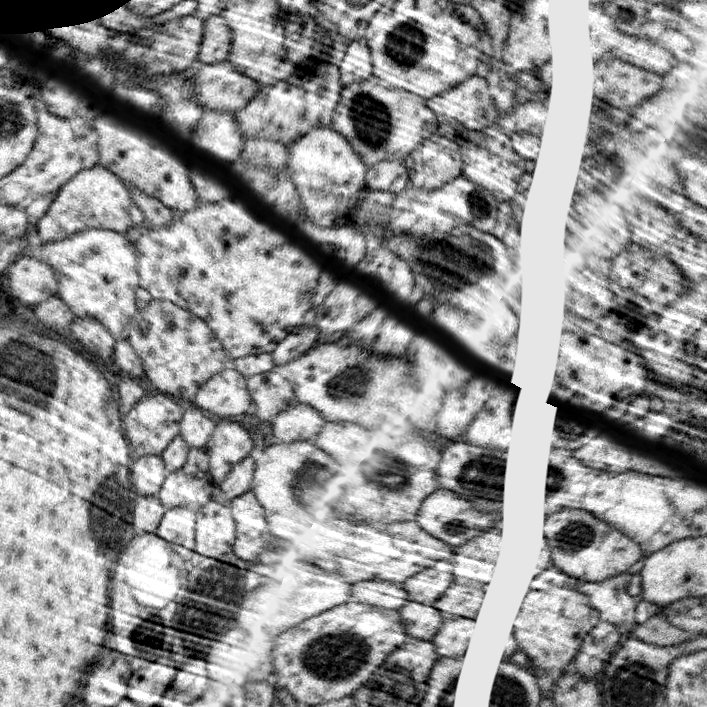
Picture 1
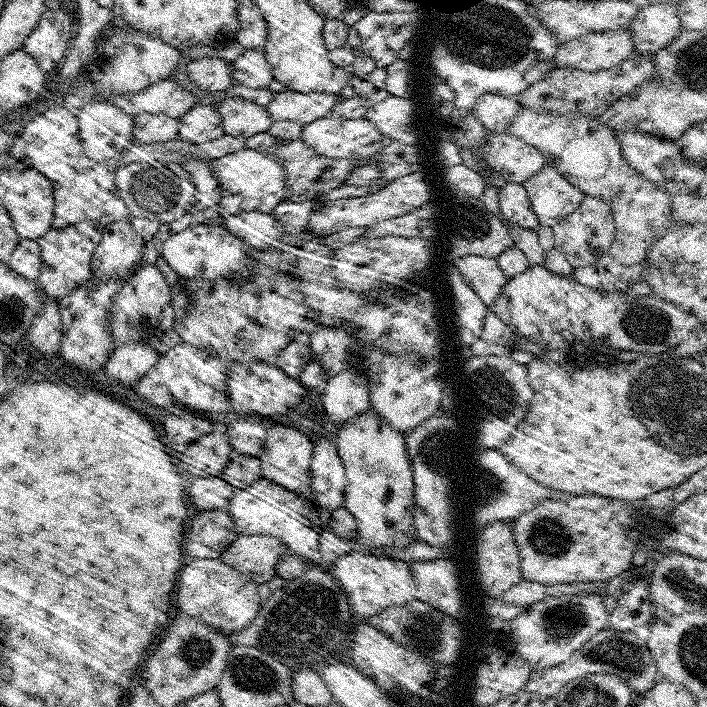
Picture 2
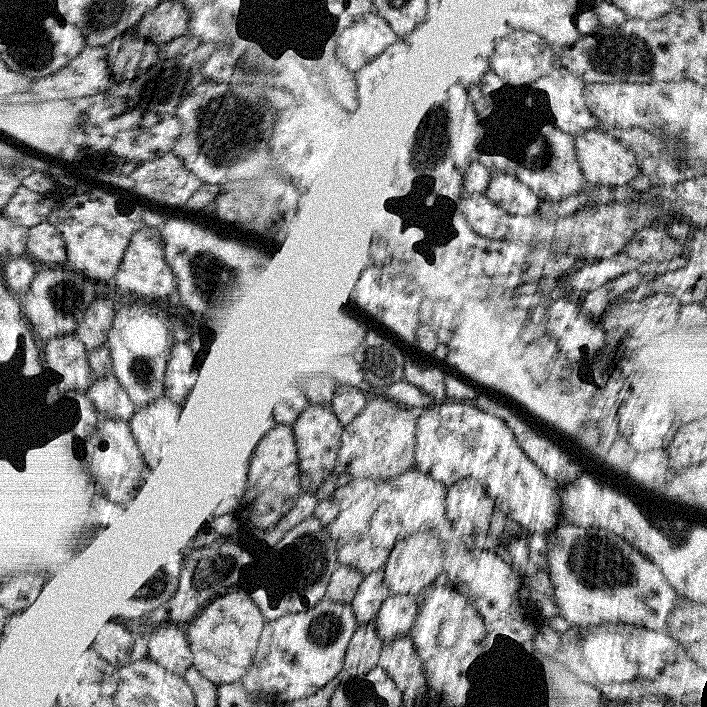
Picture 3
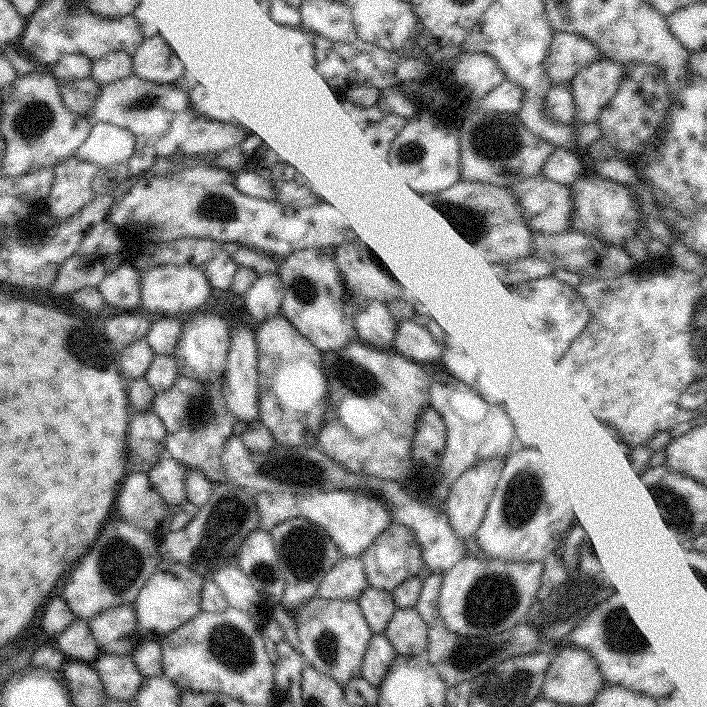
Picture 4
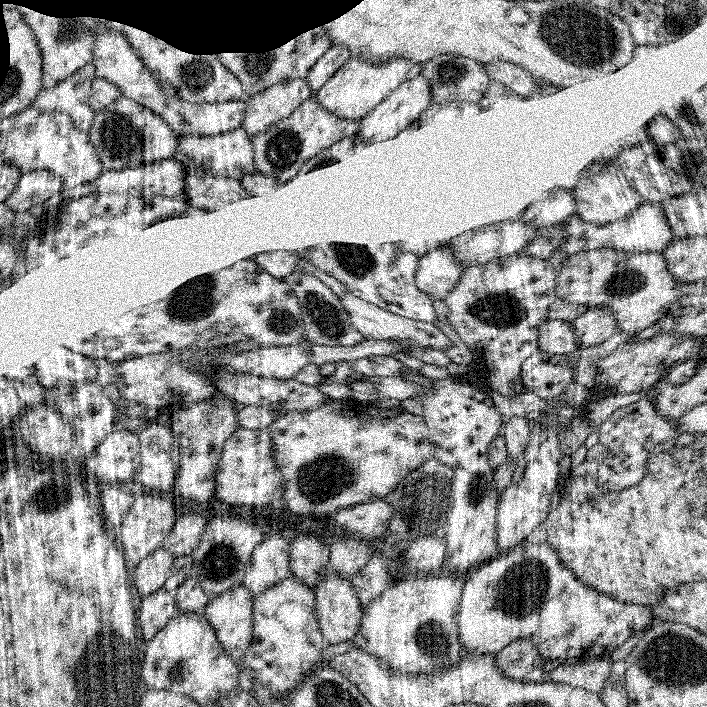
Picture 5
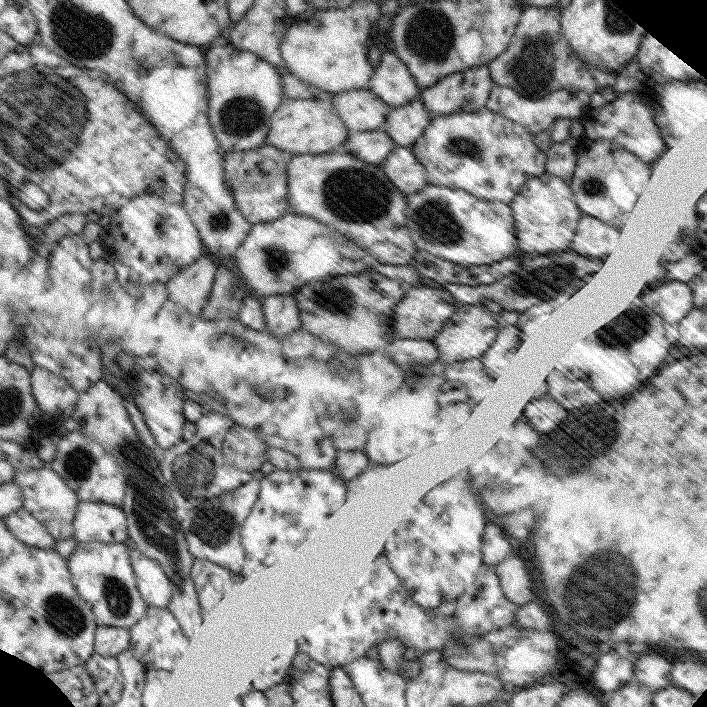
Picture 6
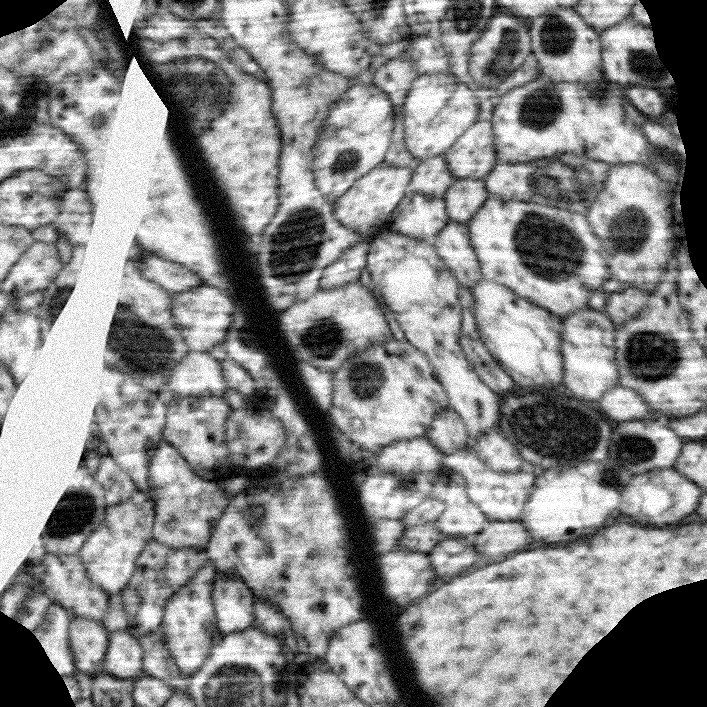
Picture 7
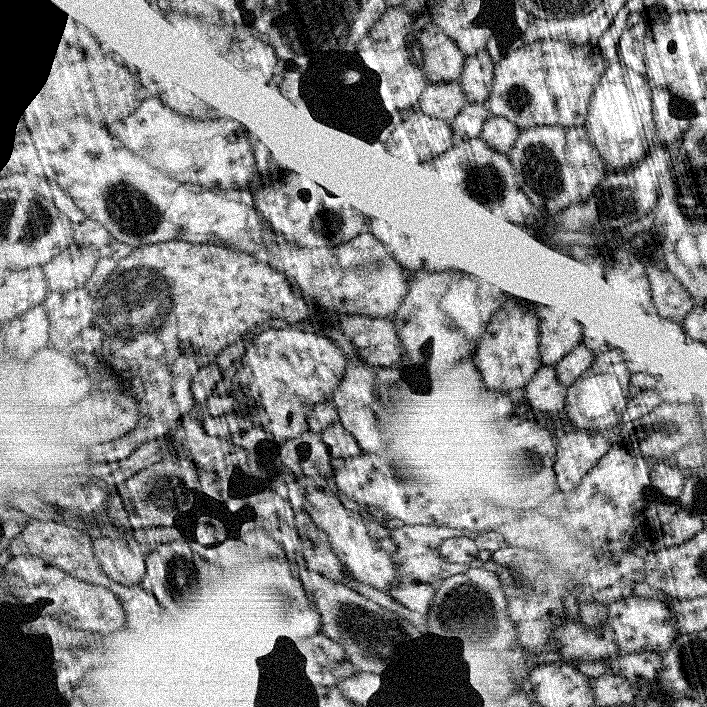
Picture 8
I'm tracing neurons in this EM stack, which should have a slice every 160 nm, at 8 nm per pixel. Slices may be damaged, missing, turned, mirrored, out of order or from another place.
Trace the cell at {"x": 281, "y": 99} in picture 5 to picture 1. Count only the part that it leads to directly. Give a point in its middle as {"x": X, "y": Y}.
{"x": 258, "y": 48}

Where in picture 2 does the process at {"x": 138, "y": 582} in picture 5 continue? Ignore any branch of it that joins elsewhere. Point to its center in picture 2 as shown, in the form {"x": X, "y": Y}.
{"x": 208, "y": 493}

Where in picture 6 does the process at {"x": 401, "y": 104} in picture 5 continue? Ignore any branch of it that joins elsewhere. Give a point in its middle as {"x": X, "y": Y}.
{"x": 151, "y": 579}

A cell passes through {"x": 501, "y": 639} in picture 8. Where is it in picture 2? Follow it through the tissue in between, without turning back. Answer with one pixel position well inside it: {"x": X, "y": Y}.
{"x": 362, "y": 211}

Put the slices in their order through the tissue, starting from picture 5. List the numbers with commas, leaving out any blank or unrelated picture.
5, 3, 8, 6, 1, 7, 2, 4

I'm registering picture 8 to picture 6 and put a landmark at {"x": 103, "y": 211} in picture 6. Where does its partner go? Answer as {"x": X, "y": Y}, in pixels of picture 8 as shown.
{"x": 221, "y": 362}

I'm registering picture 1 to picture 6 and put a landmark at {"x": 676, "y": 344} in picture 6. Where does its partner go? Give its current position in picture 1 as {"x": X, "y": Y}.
{"x": 117, "y": 674}

